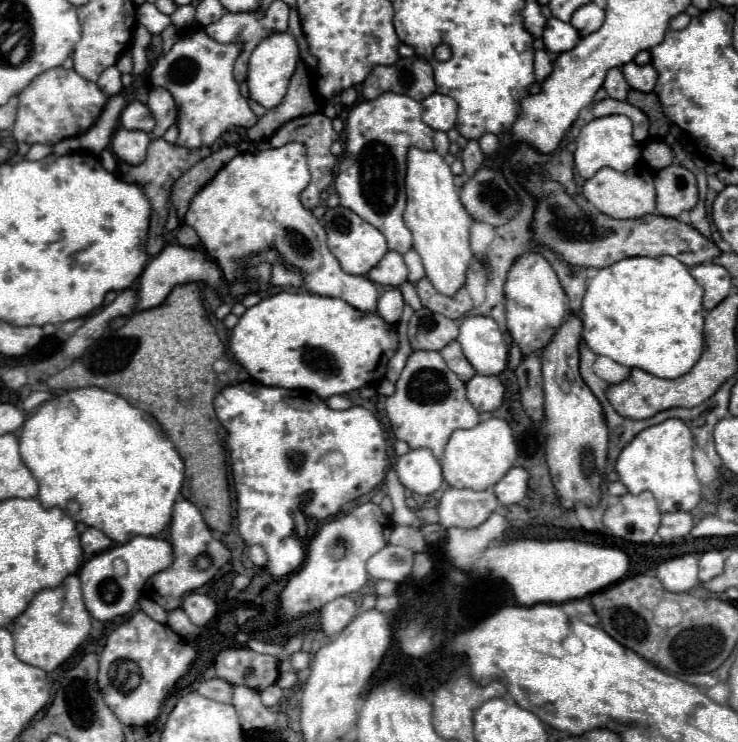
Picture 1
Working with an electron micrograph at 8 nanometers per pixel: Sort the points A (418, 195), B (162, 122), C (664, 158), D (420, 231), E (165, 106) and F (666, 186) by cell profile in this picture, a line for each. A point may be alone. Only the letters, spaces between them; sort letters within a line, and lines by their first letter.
A D
B E
C
F

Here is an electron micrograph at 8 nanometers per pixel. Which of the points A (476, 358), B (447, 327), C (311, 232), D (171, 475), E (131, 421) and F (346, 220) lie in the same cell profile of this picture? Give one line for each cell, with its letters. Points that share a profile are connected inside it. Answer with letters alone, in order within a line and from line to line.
A
B
C
D E
F

